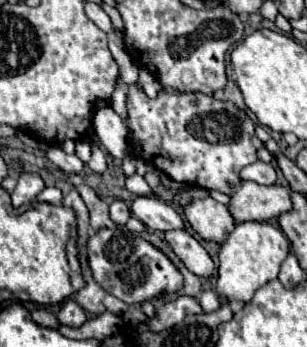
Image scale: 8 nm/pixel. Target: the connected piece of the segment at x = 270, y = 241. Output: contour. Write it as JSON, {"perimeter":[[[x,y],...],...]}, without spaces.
{"perimeter":[[[269,222],[237,224],[219,252],[219,274],[217,274],[215,292],[227,302],[239,300],[247,304],[253,298],[253,292],[257,288],[277,278],[279,266],[287,254],[289,254],[289,240],[277,226]]]}

